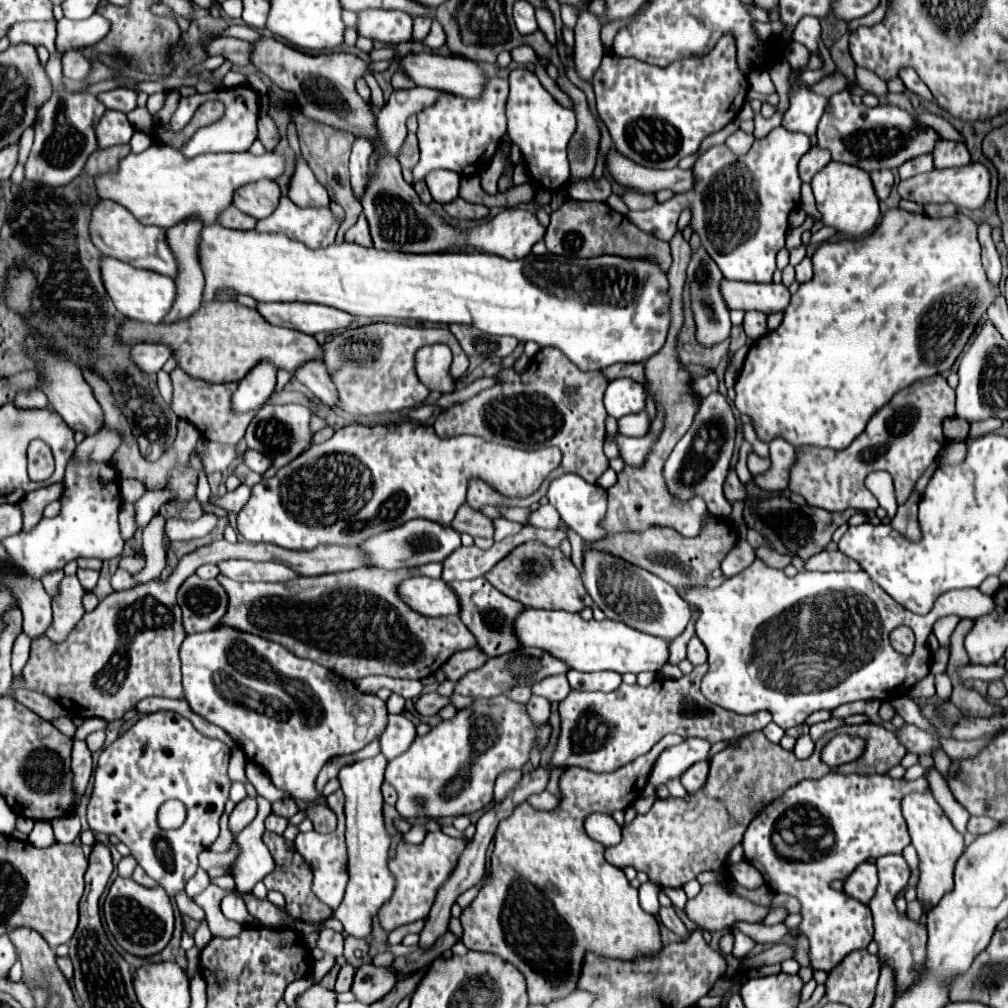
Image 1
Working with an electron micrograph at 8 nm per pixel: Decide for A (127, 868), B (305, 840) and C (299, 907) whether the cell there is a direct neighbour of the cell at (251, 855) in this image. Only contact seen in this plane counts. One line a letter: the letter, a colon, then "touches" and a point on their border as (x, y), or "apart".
A: apart
B: apart
C: touches (272, 858)

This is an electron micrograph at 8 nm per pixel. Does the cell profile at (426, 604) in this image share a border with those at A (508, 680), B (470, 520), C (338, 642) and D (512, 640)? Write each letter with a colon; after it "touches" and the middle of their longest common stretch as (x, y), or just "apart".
A: apart
B: apart
C: touches (417, 610)
D: touches (458, 598)

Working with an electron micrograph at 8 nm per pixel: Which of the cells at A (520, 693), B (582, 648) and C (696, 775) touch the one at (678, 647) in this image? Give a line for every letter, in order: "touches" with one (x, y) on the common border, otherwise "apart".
A: apart
B: touches (669, 650)
C: apart

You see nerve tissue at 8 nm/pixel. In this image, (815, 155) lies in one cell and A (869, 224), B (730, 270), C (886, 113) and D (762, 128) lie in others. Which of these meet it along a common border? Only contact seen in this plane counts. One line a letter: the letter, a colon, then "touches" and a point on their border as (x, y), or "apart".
A: touches (819, 170)
B: touches (798, 163)
C: touches (826, 150)
D: apart

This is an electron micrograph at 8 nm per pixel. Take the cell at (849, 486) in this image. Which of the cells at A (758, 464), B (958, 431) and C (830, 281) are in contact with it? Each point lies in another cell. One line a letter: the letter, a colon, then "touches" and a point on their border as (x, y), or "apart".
A: apart
B: touches (943, 426)
C: touches (871, 416)

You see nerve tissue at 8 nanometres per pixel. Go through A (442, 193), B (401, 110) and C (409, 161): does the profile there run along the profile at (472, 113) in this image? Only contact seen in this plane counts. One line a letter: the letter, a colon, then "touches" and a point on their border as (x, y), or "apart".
A: touches (443, 169)
B: touches (429, 105)
C: touches (418, 148)

